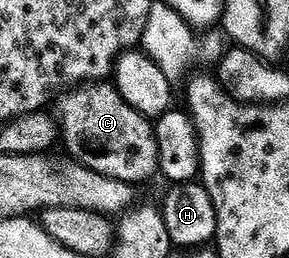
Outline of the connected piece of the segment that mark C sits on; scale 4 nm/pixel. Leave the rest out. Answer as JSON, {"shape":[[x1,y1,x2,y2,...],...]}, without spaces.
{"shape":[[83,83,72,93,67,93,59,101,57,125,61,130,61,145,68,149,70,156,92,172,114,181,122,181,131,187,134,181,147,181,159,173,159,156,154,124,129,105,111,83]]}

